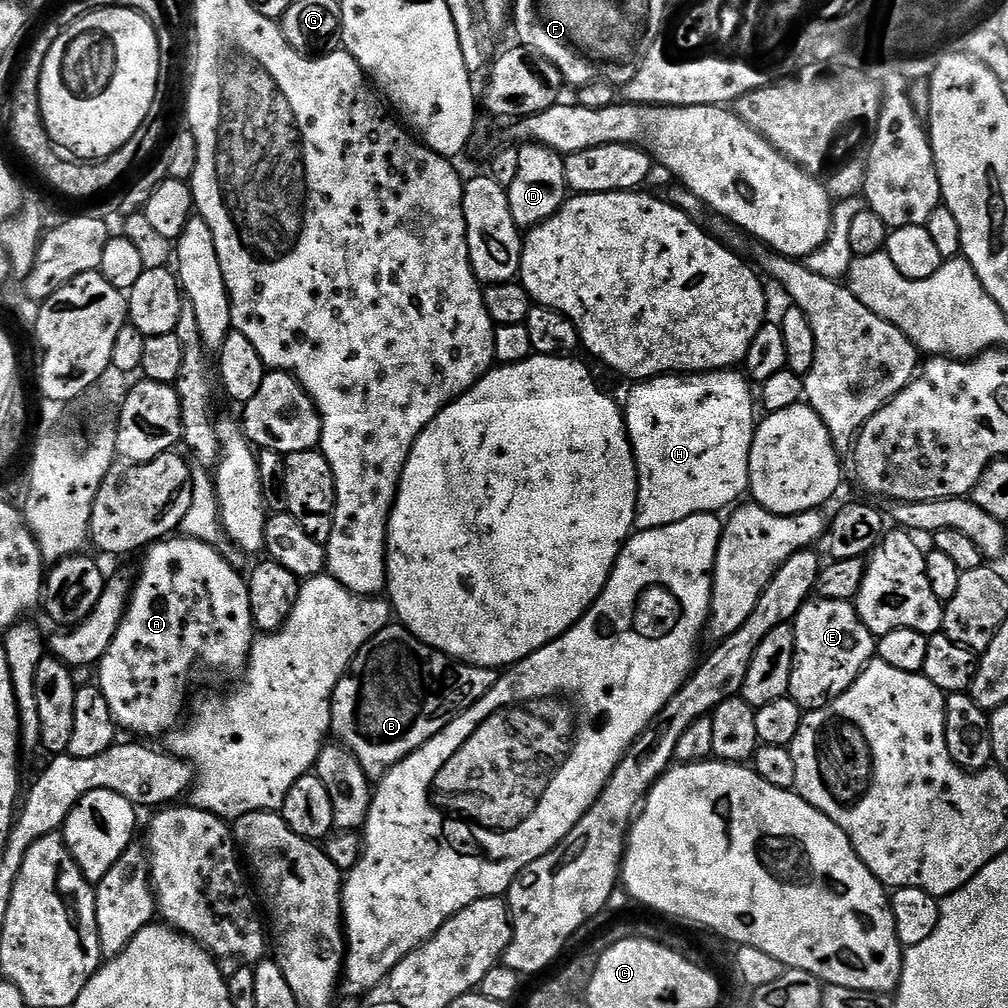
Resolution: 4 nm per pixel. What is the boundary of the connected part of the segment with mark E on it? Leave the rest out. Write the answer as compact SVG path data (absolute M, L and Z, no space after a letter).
M809 599L798 610L791 626L796 653L788 696L802 710L820 708L841 696L876 656L877 637L861 622L855 603L847 600Z

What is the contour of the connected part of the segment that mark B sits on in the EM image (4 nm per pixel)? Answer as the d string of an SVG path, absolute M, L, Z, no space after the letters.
M403 626L383 628L362 646L348 667L348 673L340 679L334 690L331 735L351 750L370 778L385 776L398 762L402 762L402 758L434 738L434 734L441 732L455 716L474 706L474 702L482 699L496 685L497 679L497 669L463 664L451 656L435 652L411 636Z

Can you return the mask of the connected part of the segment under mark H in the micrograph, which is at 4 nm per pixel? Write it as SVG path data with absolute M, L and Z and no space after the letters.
M740 370L665 374L631 385L622 411L638 474L636 528L639 531L670 526L694 514L723 513L723 508L731 509L741 499L739 496L748 492L750 446L758 423L758 415L752 409L751 386L749 377Z

